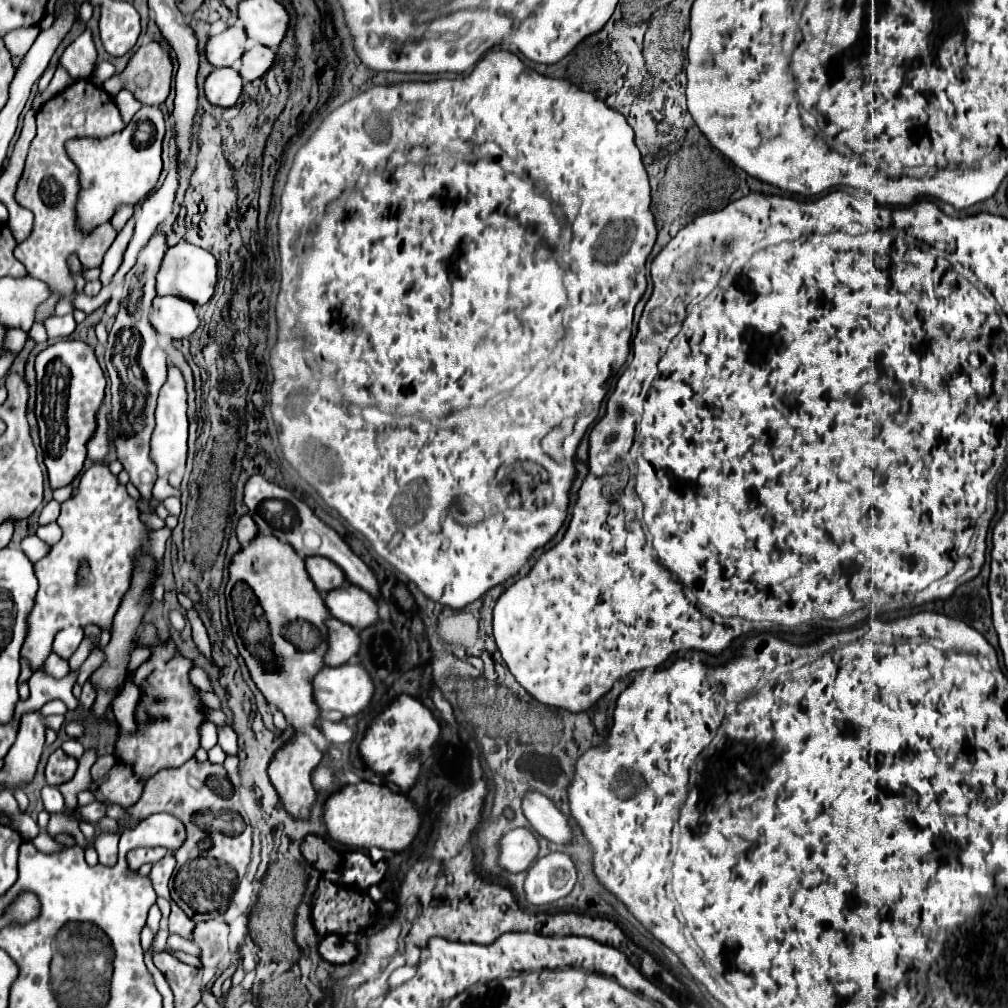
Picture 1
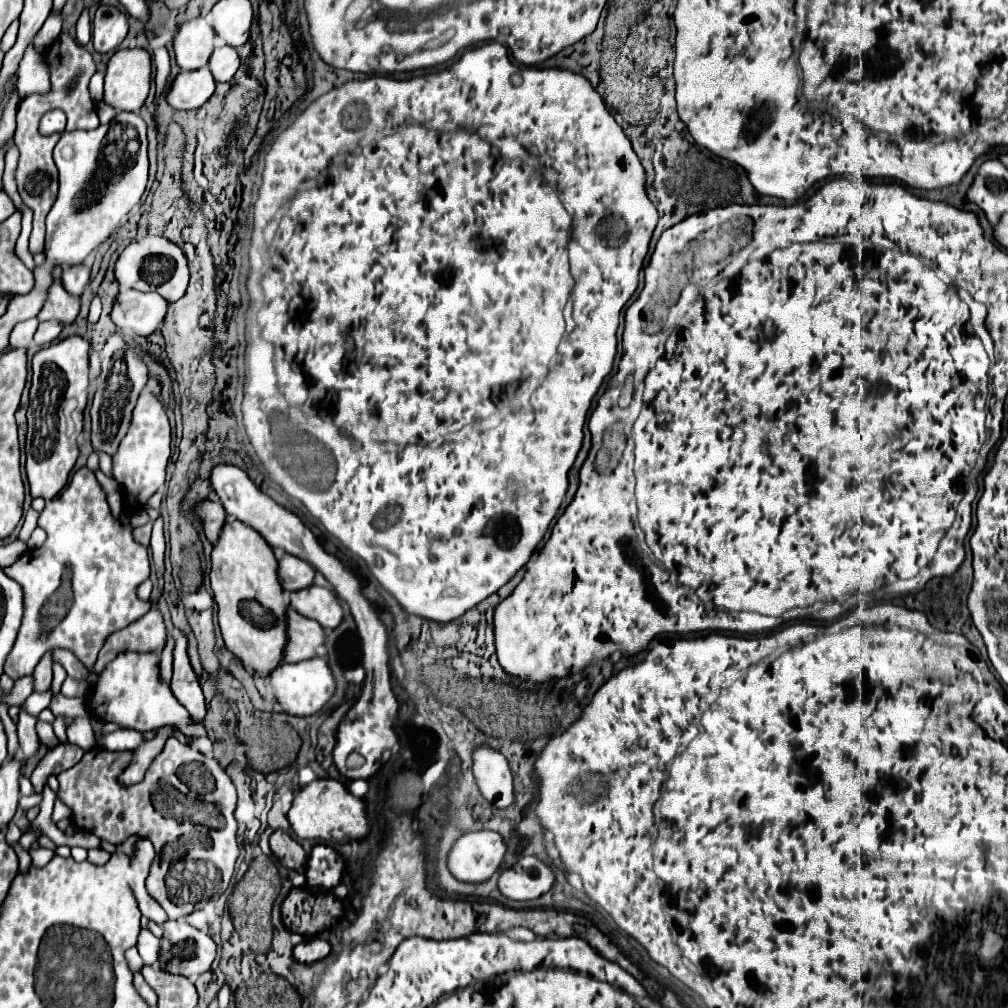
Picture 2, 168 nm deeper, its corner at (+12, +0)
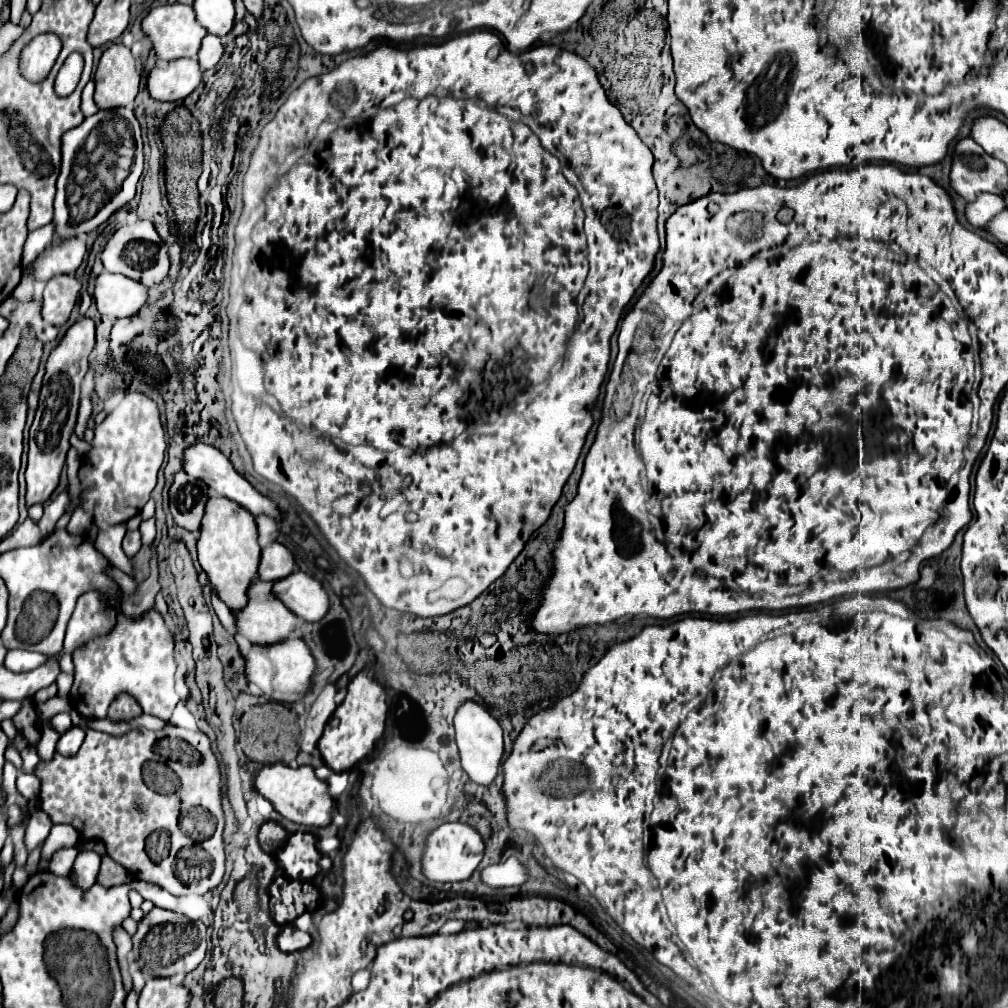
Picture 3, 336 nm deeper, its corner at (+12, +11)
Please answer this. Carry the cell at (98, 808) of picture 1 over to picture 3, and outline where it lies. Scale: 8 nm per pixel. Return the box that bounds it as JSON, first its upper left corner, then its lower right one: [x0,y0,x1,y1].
[26,808,52,850]

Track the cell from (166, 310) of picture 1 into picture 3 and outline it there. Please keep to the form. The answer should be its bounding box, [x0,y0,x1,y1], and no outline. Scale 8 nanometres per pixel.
[94,272,148,318]

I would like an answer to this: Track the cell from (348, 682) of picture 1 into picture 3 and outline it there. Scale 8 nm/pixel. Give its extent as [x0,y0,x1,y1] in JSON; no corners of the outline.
[246,638,316,704]

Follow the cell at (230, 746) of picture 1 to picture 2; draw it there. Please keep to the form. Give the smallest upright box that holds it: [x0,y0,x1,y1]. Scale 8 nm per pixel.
[86,651,196,735]

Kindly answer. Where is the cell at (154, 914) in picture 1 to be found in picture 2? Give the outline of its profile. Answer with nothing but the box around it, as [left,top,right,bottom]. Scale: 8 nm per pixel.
[133,971,157,1007]

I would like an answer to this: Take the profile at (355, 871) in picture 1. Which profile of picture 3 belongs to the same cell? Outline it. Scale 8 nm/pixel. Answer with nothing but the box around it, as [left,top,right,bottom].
[276,832,322,880]

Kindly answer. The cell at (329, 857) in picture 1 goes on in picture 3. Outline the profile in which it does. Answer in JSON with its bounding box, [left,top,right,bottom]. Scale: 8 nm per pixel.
[258,822,288,854]

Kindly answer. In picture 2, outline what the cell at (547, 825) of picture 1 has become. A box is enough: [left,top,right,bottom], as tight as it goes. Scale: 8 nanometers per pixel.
[472,743,514,809]

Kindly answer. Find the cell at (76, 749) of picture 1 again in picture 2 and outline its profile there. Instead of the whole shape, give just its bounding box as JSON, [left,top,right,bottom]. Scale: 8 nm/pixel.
[52,715,68,743]

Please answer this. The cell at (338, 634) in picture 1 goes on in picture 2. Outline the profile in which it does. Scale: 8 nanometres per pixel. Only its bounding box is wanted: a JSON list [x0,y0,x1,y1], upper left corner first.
[282,607,324,663]

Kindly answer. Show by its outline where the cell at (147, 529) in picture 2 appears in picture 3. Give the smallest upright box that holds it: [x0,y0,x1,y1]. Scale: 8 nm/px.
[122,530,142,558]

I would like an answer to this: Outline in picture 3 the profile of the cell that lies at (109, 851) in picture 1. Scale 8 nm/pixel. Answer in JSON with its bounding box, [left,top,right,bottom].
[72,850,102,888]

